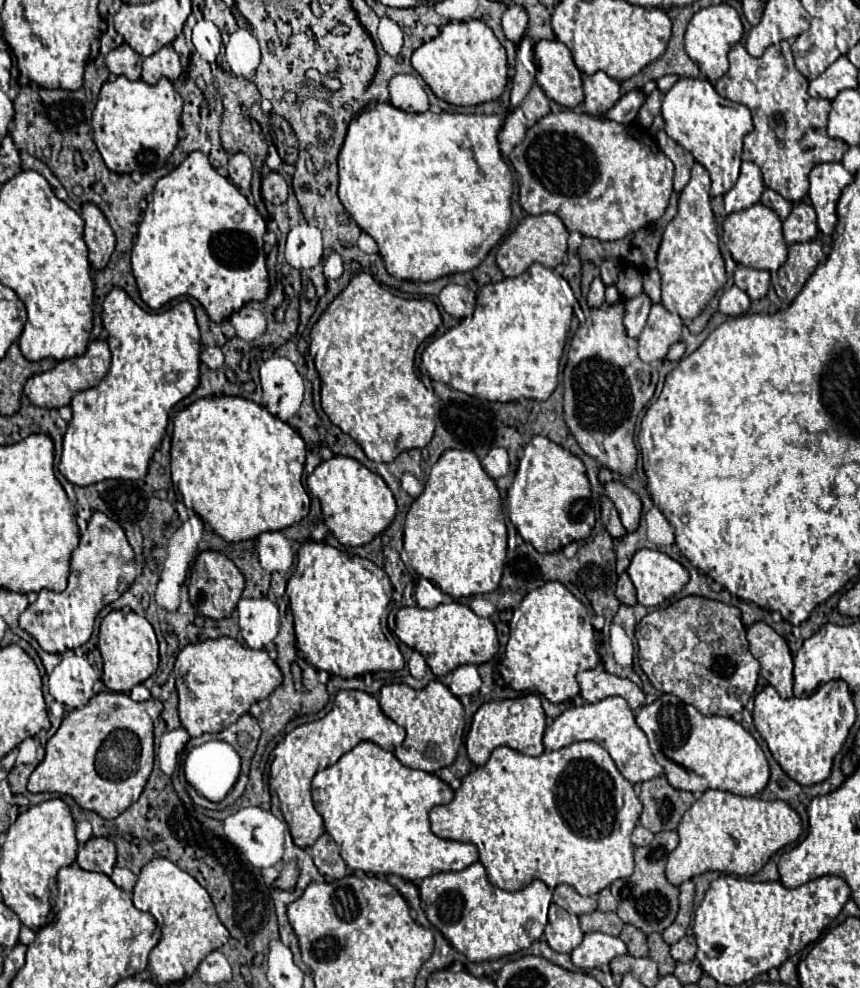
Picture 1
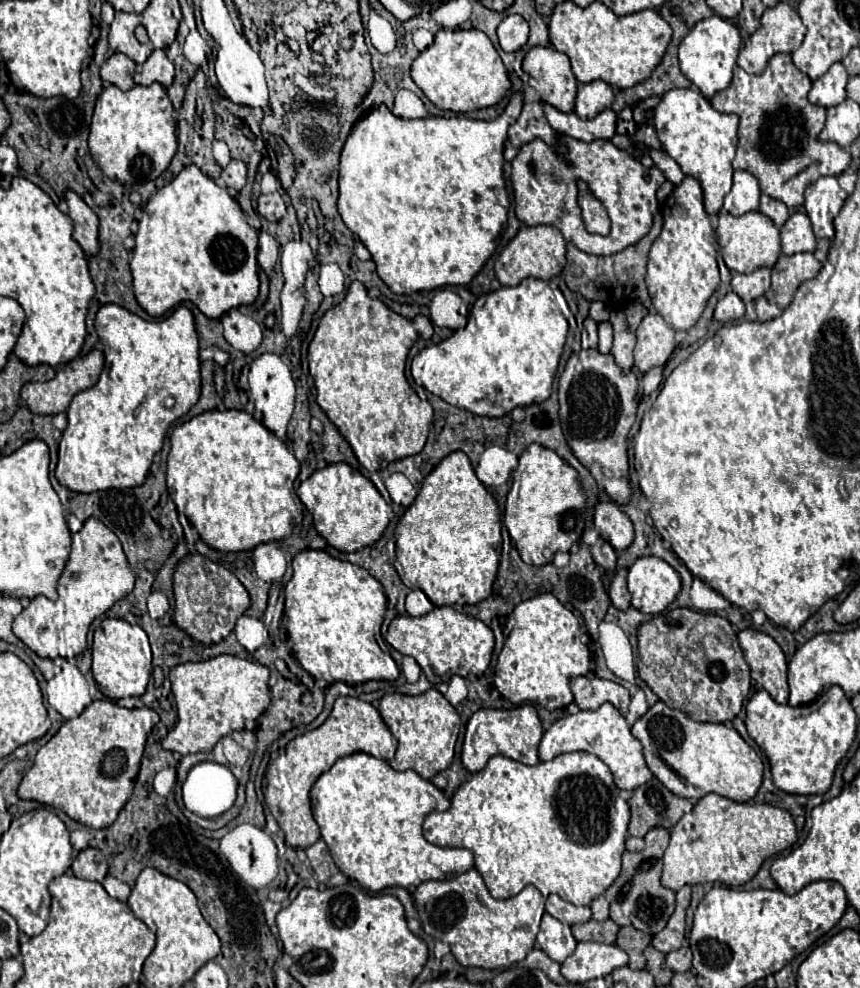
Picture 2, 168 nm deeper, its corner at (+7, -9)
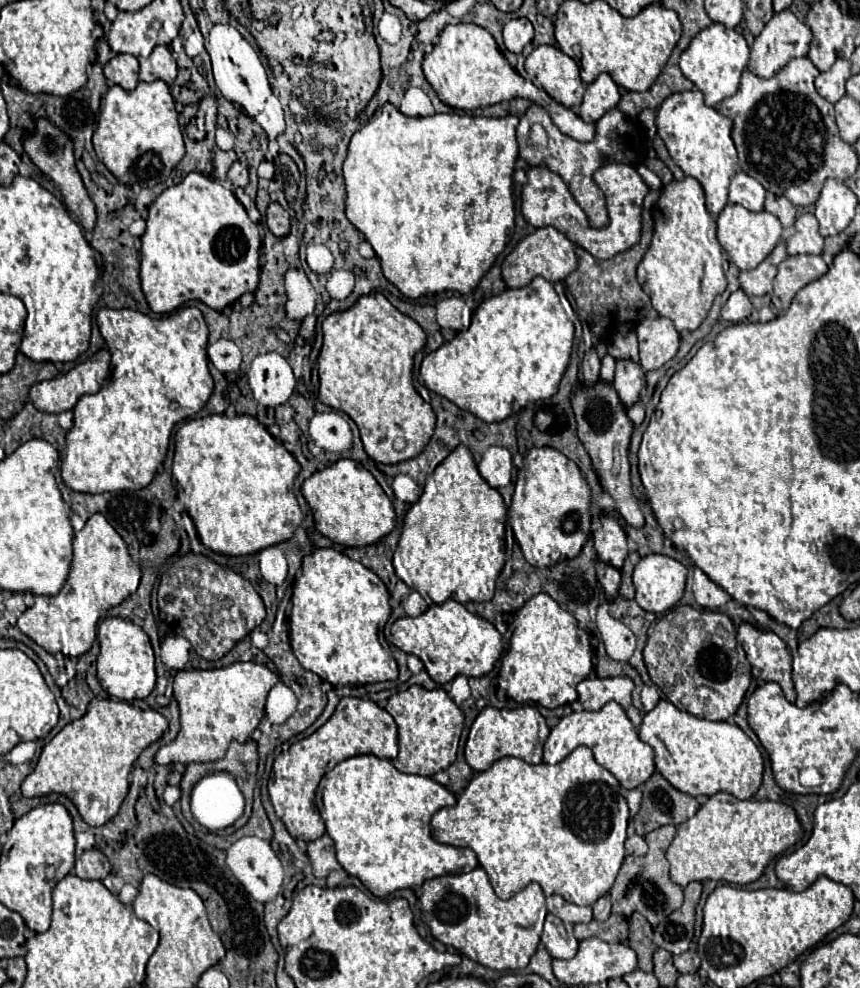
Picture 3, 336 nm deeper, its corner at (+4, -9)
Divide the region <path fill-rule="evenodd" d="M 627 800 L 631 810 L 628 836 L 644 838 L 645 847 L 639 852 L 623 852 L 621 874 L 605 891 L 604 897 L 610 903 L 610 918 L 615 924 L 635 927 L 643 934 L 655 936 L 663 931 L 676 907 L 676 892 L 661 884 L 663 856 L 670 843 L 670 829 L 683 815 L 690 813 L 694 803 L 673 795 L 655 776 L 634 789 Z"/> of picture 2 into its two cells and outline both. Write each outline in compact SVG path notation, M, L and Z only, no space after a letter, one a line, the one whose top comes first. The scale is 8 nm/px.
M655 776L634 789L627 800L631 810L628 836L640 838L654 827L673 829L694 807L693 801L676 797Z
M654 827L644 837L645 847L639 852L626 850L622 855L621 874L604 893L610 903L610 918L619 927L630 926L649 936L655 936L675 912L676 892L663 887L661 876L663 856L670 843L670 830Z

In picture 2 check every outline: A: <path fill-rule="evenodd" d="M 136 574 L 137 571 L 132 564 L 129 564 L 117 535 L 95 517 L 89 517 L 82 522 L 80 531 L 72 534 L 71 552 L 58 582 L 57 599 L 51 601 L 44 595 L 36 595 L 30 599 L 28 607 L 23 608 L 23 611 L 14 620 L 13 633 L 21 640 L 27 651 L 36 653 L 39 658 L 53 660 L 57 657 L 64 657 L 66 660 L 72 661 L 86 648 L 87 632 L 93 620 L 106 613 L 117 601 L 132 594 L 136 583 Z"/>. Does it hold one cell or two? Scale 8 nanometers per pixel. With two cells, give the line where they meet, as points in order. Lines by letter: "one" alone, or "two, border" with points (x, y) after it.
A: one

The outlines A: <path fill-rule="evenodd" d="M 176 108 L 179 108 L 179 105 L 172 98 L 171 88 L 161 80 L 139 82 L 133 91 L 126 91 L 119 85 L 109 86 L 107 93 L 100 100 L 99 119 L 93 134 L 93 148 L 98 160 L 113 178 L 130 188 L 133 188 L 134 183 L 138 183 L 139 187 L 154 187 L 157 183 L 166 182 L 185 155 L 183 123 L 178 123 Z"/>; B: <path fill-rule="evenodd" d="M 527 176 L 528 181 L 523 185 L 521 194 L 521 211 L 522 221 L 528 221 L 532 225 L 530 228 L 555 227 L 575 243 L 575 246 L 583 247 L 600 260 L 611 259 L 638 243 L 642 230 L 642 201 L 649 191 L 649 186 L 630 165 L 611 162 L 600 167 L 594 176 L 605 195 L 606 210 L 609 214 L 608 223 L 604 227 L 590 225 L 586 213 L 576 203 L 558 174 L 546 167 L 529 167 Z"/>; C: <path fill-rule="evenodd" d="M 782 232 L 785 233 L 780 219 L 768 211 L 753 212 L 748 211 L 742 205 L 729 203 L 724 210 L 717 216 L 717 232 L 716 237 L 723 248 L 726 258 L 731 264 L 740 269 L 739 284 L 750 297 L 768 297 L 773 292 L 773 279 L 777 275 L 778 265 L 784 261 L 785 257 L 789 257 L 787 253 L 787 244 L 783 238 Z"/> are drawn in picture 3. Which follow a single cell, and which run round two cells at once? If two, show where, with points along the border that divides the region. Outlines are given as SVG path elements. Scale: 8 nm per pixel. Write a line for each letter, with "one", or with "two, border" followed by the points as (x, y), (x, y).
A: one
B: one
C: two, border (782, 237), (756, 266), (741, 272)

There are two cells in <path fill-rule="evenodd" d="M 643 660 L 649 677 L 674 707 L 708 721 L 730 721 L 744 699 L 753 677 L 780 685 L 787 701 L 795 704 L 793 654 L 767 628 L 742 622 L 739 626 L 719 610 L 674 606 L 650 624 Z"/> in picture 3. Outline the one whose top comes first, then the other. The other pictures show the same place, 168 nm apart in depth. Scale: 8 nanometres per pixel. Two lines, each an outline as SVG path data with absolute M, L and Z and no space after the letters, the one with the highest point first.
M691 605L674 606L650 624L643 660L649 677L674 707L708 721L730 721L736 714L753 679L750 662L741 642L736 640L737 626L719 610L694 609Z
M742 622L737 626L736 640L741 642L752 676L759 682L780 685L787 701L795 704L797 694L792 680L793 654L786 643L767 628Z

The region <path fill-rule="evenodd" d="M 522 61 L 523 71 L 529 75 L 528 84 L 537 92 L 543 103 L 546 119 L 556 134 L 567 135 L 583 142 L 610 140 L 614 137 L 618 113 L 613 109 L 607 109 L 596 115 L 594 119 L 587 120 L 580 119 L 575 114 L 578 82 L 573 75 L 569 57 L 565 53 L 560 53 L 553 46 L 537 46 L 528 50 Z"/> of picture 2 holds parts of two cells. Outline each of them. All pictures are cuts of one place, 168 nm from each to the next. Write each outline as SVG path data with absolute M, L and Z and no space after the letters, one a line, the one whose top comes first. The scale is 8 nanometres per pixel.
M537 46L528 50L522 61L523 71L529 75L528 84L537 92L543 104L548 103L563 113L574 112L578 82L565 53L560 53L553 46Z
M548 103L543 104L544 113L556 134L567 135L583 142L610 140L615 135L617 115L613 109L607 109L594 119L583 120L572 113L563 113Z

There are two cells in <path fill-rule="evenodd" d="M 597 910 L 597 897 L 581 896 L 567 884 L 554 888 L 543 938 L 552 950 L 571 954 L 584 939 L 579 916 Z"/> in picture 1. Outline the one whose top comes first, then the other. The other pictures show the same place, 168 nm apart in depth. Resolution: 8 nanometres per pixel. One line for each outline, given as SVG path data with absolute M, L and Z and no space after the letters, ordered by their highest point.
M560 884L554 888L553 904L576 916L582 916L597 910L597 897L581 896L572 886Z
M550 903L547 919L543 932L546 943L556 952L571 954L585 935L580 929L579 916Z

